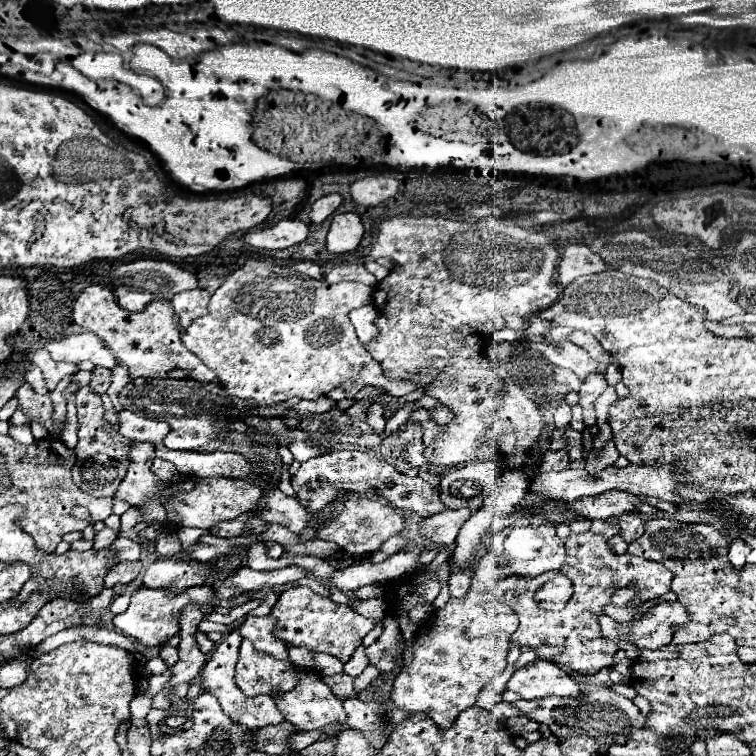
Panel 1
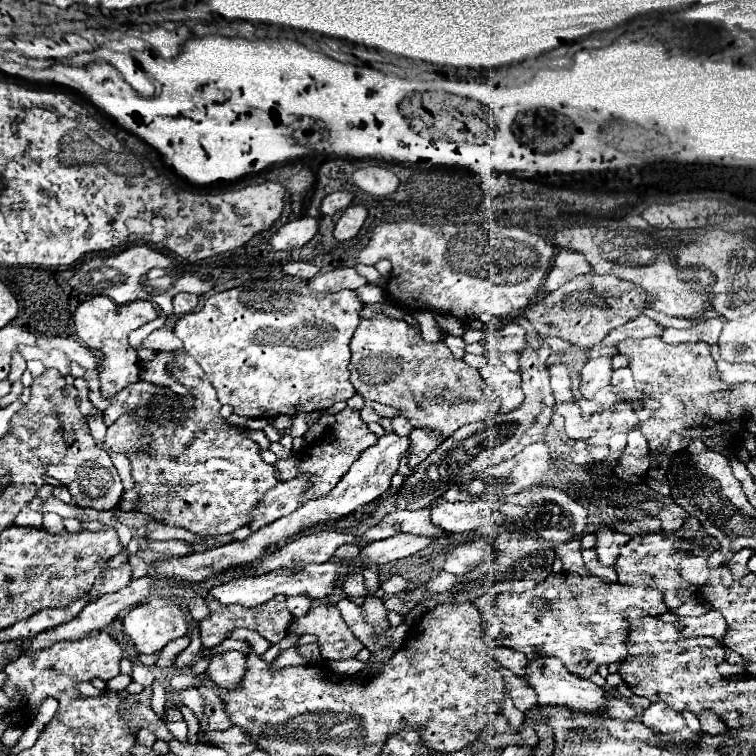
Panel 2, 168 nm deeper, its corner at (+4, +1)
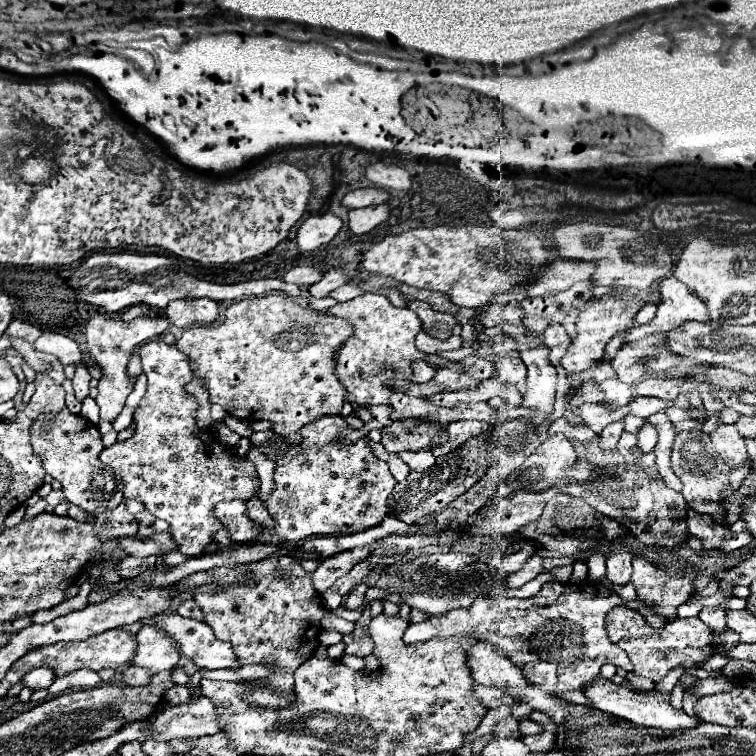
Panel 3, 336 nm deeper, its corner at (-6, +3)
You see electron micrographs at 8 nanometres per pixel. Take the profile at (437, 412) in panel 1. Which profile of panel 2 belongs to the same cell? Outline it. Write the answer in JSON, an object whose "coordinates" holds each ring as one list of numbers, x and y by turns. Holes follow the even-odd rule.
{"coordinates":[[366,401,364,404,365,407,372,408,379,414,381,417,394,418,394,416,399,416,398,411,390,406,380,404,376,401]]}

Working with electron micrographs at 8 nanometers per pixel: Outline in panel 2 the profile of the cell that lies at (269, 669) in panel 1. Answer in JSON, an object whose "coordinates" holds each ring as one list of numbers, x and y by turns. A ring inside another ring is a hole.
{"coordinates":[[202,648,202,656,208,658,206,674,218,686,236,688,242,682,246,674,246,656,242,652,236,652,236,650,214,652,208,648]]}

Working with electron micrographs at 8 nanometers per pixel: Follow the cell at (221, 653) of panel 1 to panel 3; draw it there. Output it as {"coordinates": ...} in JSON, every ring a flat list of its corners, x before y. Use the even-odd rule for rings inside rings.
{"coordinates":[[206,696,194,698,176,710,162,710,154,718,152,728,156,730,156,740,198,738,206,734,218,734,222,730,216,718,216,706]]}

